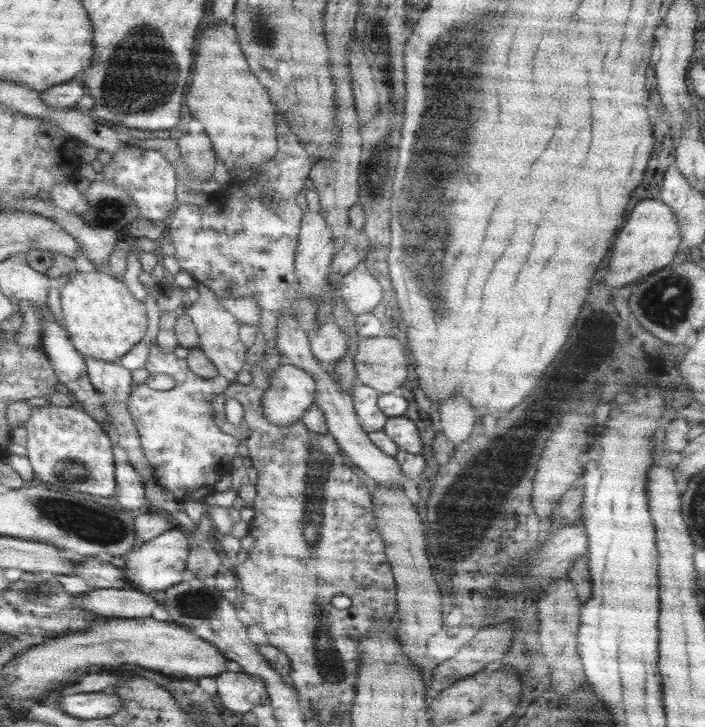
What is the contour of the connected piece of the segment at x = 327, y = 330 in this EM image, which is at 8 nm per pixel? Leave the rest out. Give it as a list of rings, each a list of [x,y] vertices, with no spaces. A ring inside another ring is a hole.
[[[334,320],[319,325],[308,333],[308,338],[314,358],[323,365],[336,363],[349,349],[347,334]]]

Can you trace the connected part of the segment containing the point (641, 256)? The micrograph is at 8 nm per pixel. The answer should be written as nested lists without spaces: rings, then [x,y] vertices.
[[[659,199],[642,200],[642,204],[636,204],[632,208],[628,220],[614,238],[608,260],[608,274],[604,274],[604,284],[614,290],[632,286],[638,278],[643,279],[650,273],[668,266],[681,249],[683,246],[680,229],[674,211]]]

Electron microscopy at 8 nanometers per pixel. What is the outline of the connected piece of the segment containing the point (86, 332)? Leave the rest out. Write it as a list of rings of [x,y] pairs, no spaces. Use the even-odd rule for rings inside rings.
[[[95,269],[89,273],[73,273],[62,285],[60,303],[64,326],[74,348],[82,356],[116,363],[144,338],[149,325],[145,304],[130,294],[121,279]]]

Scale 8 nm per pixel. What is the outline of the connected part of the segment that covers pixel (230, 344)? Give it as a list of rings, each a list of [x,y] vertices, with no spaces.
[[[196,284],[196,288],[199,298],[194,303],[188,303],[183,309],[183,313],[190,317],[197,330],[199,336],[197,347],[201,348],[203,353],[210,359],[210,362],[214,364],[218,375],[227,378],[231,383],[237,382],[238,372],[247,367],[245,362],[248,347],[239,339],[241,324],[236,320],[235,316],[232,316],[220,305],[218,297],[212,293],[212,290],[200,284]]]

